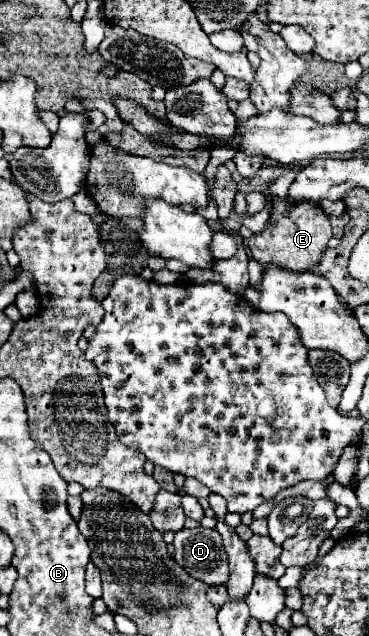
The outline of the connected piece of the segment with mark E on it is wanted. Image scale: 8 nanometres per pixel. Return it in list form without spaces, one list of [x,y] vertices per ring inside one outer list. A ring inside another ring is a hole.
[[[274,199],[272,203],[274,229],[250,237],[252,257],[262,265],[262,269],[276,265],[288,271],[310,271],[320,263],[324,251],[328,249],[328,241],[332,239],[328,217],[320,211],[318,203],[300,203],[300,207],[292,207],[286,199]]]

